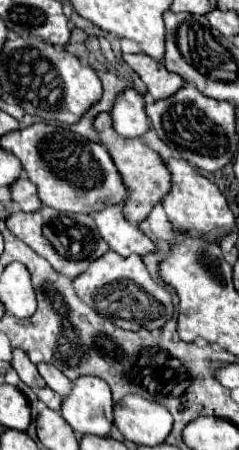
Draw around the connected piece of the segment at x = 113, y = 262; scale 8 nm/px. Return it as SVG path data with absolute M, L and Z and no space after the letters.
M107 251L97 261L91 261L89 269L73 279L77 295L103 319L109 319L113 325L139 331L139 329L161 329L175 315L171 293L151 279L143 259L139 255L121 257L115 251Z

